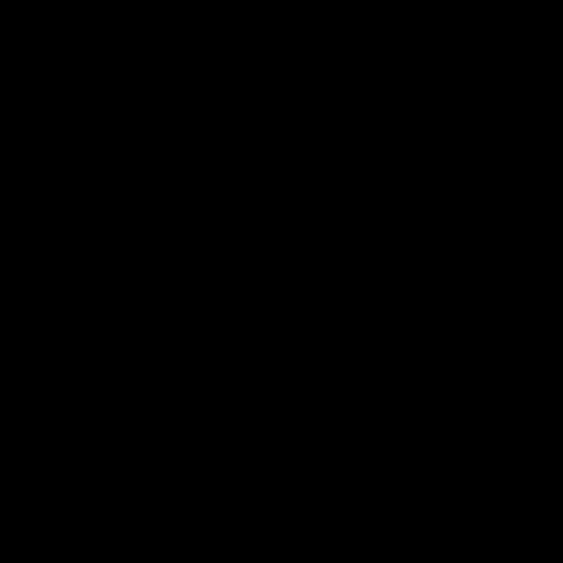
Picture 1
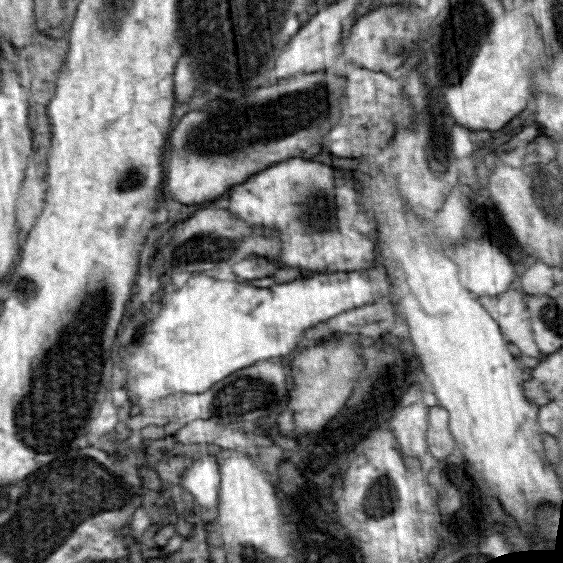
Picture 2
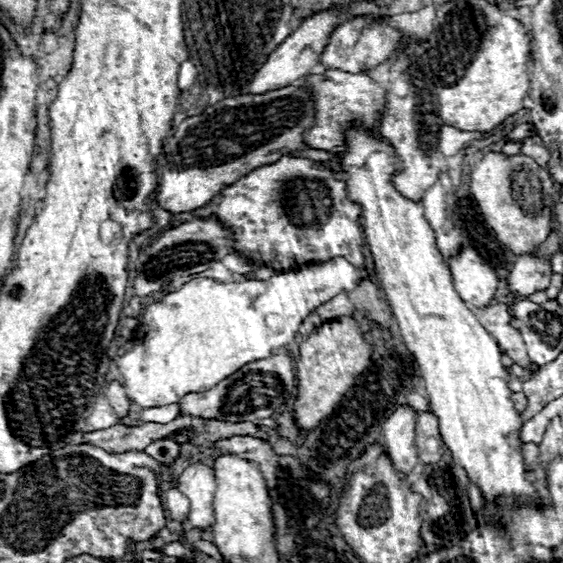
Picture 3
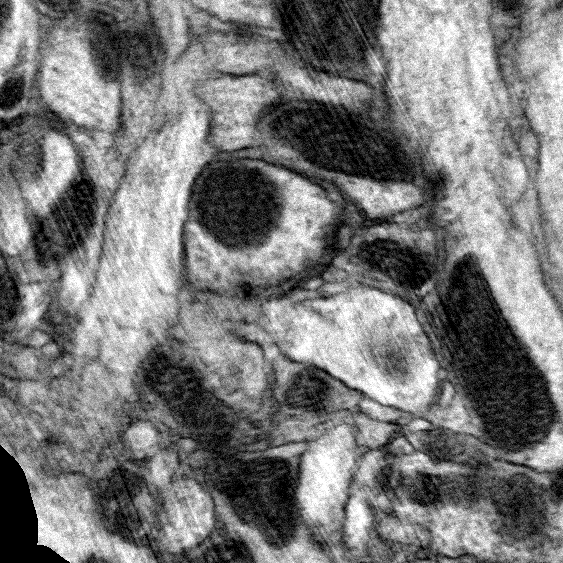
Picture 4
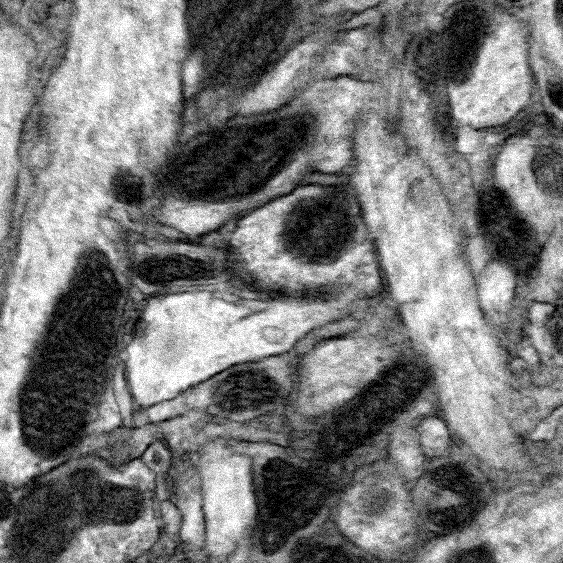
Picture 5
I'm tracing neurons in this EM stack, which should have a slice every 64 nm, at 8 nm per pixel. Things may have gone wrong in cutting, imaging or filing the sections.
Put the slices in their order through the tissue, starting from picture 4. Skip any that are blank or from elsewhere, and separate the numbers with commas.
4, 5, 3, 2

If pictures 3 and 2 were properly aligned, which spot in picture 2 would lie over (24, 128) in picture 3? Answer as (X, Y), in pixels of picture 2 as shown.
(23, 125)

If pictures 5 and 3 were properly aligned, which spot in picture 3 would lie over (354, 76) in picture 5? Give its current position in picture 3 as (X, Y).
(343, 69)

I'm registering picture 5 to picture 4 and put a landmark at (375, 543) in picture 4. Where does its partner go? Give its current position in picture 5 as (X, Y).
(178, 557)

